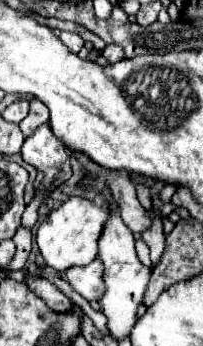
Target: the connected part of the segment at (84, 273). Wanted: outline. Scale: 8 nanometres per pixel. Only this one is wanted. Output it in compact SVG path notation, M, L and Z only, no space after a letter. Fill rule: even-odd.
M99 258L87 266L71 266L69 270L65 270L71 288L89 302L97 300L99 294L103 294L101 274L103 274L103 264L99 262Z

